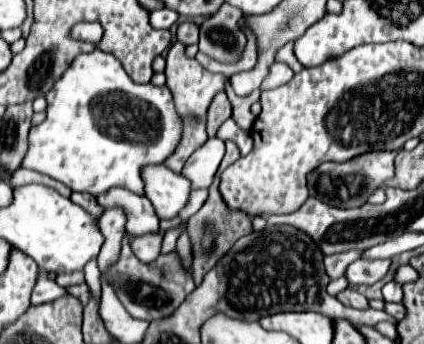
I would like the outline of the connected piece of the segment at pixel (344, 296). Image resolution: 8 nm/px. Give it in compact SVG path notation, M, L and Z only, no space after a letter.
M345 288L345 290L341 290L339 294L337 294L337 300L341 302L341 304L345 304L345 306L353 306L353 308L367 308L369 304L367 304L367 298L359 292L359 290L355 290L355 288Z

